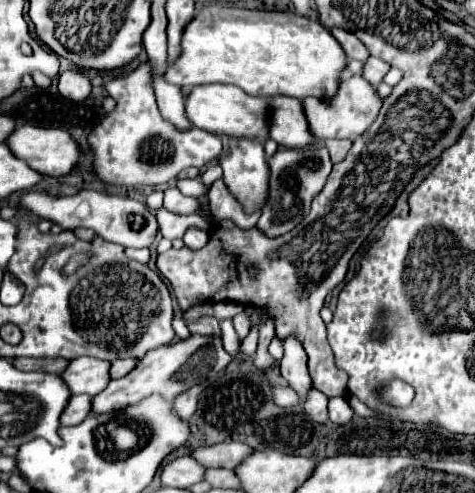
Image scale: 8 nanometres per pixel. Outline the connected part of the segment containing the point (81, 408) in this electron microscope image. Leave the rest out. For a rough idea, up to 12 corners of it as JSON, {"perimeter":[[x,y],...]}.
{"perimeter":[[73,395],[61,425],[79,425],[91,413],[91,397]]}

